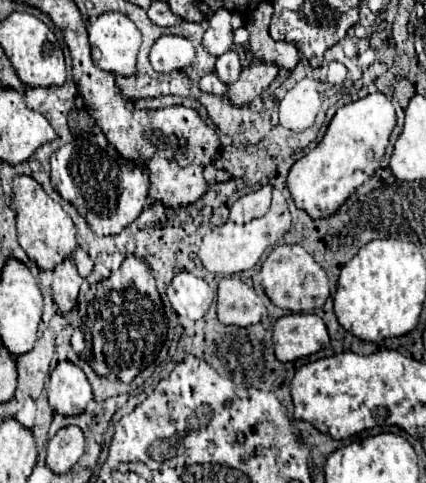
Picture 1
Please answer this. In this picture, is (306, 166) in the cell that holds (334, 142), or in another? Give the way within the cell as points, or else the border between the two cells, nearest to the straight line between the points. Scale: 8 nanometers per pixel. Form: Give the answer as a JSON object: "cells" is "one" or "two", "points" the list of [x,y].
{"cells":"one","points":[[321,155]]}

